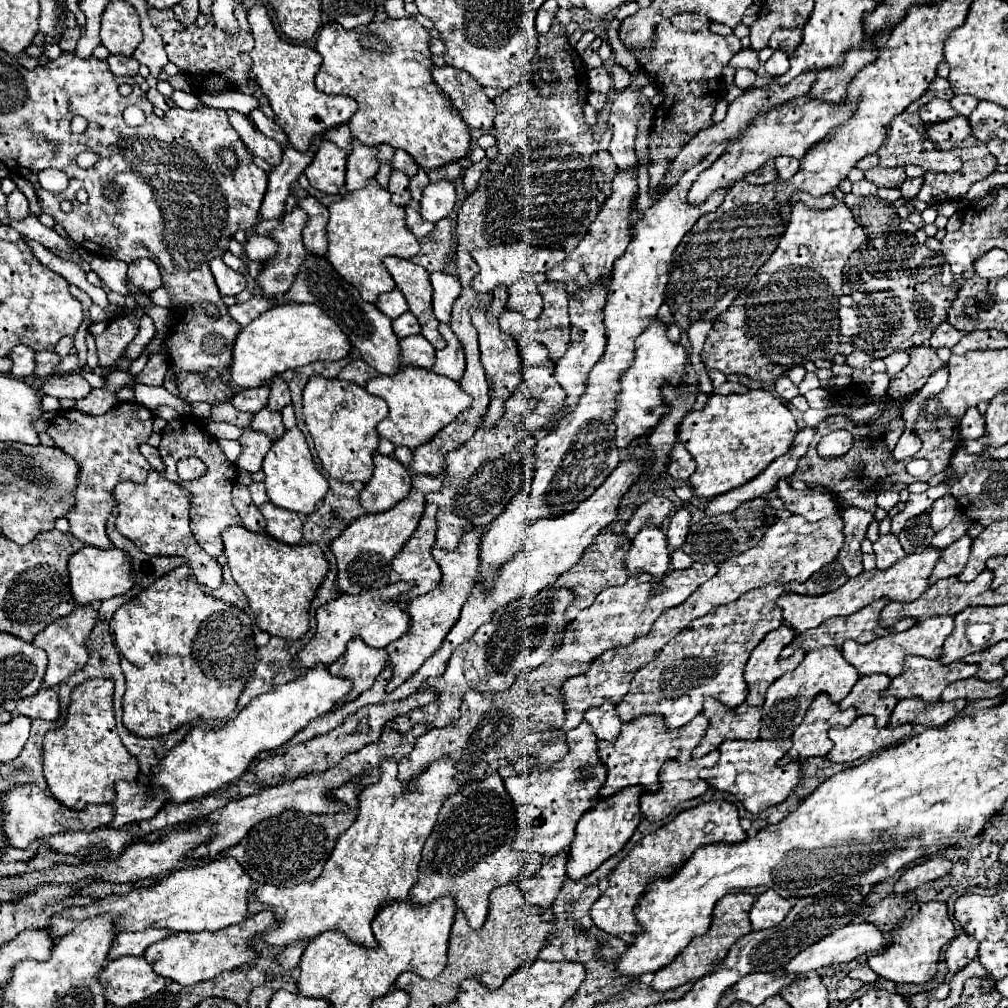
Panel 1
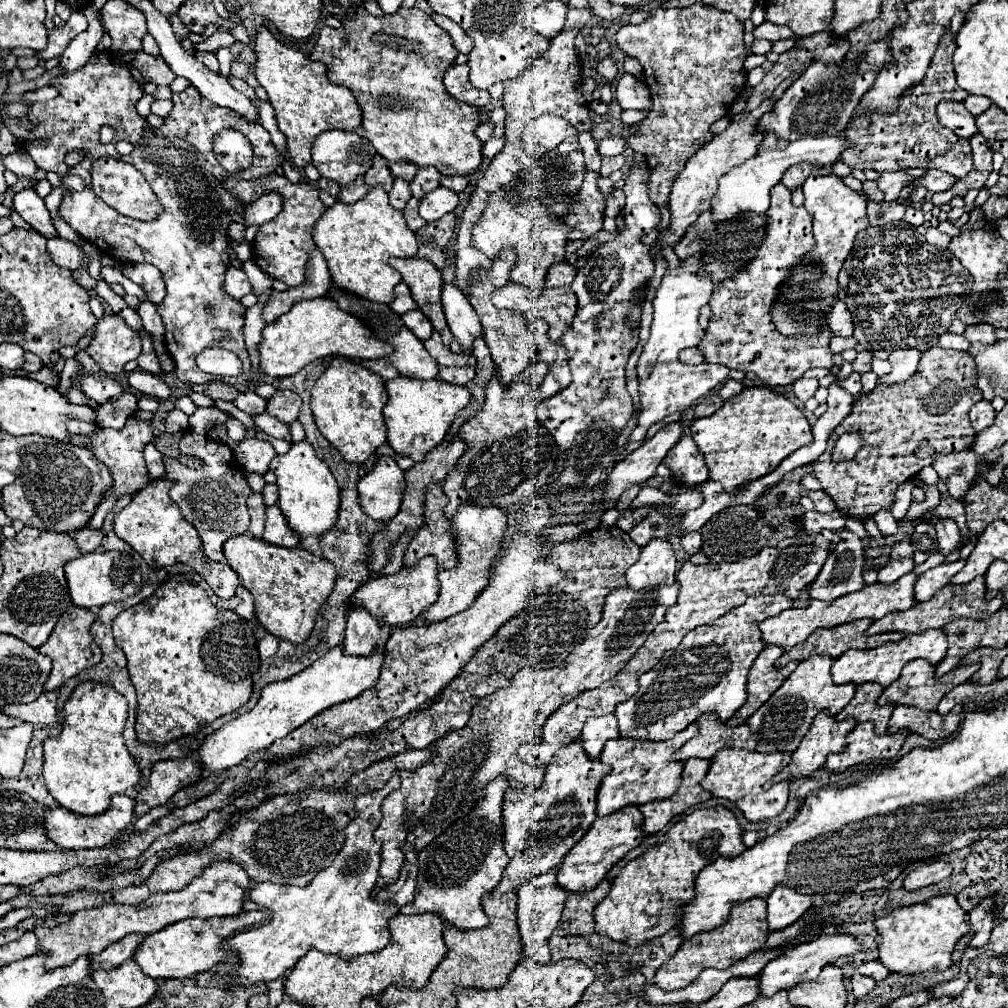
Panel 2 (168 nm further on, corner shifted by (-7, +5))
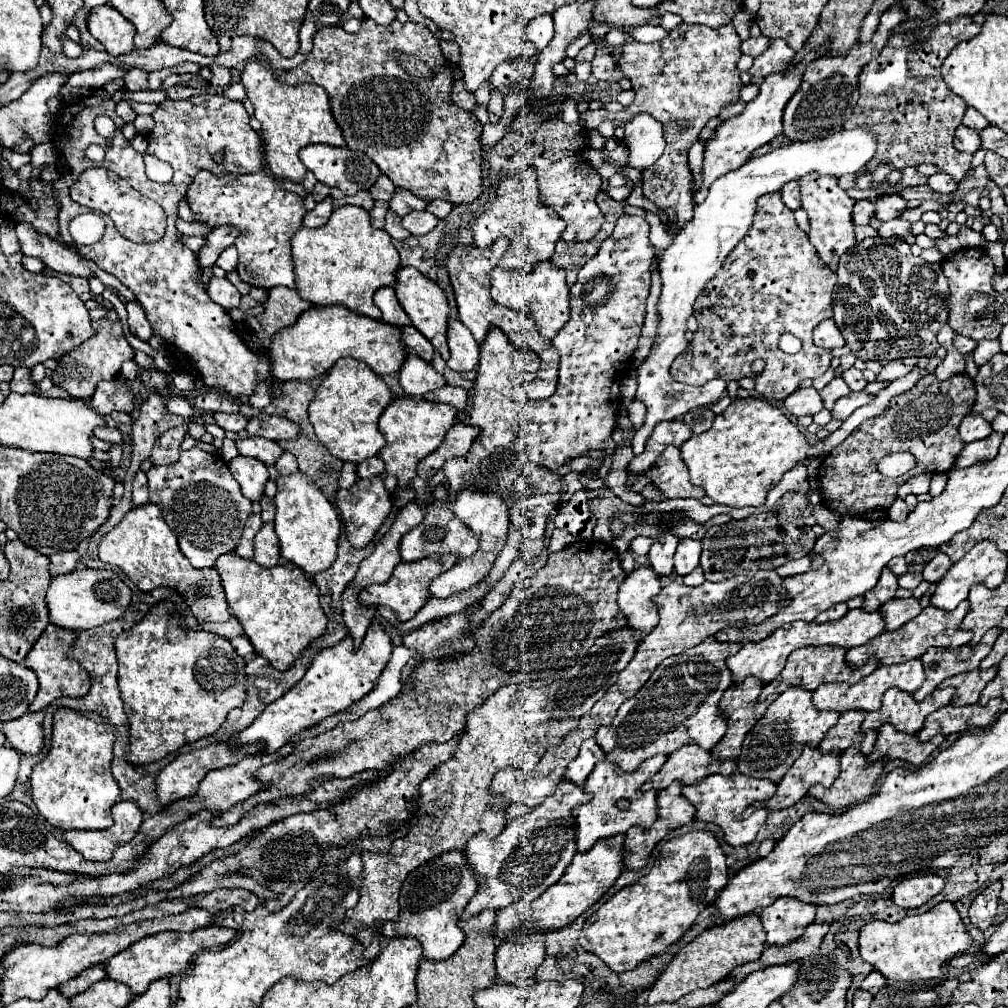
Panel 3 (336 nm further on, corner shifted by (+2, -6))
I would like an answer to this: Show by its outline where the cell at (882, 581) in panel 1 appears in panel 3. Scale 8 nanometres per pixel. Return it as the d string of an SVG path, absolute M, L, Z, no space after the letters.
M863 608L849 610L843 618L833 620L833 622L825 622L825 624L819 624L819 622L795 622L795 624L787 624L783 628L777 628L765 640L745 642L743 648L727 660L727 666L733 672L733 684L743 682L747 676L757 676L759 680L763 680L767 684L767 682L771 682L771 680L775 680L779 676L779 672L785 666L787 656L793 650L797 650L797 648L803 648L803 646L825 646L825 644L843 646L843 648L861 646L867 640L871 640L877 634L881 634L885 630L885 626L887 624L885 624L885 618L883 618L881 610L867 612Z

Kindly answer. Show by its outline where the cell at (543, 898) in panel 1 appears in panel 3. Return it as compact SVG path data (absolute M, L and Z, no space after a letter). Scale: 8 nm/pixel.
M543 932L525 936L521 944L503 942L495 954L497 978L507 984L531 978L537 966L543 962L543 958L545 958L545 934Z

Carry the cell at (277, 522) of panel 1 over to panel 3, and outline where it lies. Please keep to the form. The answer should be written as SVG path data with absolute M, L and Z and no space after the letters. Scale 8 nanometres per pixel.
M267 522L261 526L261 530L255 536L255 558L253 560L265 568L271 568L279 564L279 558L281 558L279 542L277 542L273 524Z

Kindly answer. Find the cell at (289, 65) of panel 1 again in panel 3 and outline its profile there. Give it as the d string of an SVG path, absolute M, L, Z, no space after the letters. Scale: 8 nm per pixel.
M249 60L241 72L241 82L247 88L247 96L255 106L255 118L261 122L261 138L265 142L265 162L273 176L291 182L303 182L307 168L299 160L297 152L309 144L345 146L345 138L333 118L329 94L317 84L287 86L275 78L275 74L261 62Z

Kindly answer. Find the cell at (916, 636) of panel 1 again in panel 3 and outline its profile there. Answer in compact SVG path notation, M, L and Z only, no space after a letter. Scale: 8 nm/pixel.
M919 658L901 662L901 664L881 664L875 672L871 672L865 680L859 680L857 684L847 684L847 682L827 682L821 684L815 692L813 692L813 704L819 710L835 710L835 712L847 712L847 710L879 710L881 708L881 700L887 688L897 686L905 692L915 692L921 684L925 682L925 668L921 664Z

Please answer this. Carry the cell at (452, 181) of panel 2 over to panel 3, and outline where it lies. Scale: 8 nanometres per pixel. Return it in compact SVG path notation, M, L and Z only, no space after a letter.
M431 200L431 202L427 204L427 210L429 210L431 214L435 214L437 218L445 218L445 216L451 212L451 208L453 208L453 204L447 202L447 200Z

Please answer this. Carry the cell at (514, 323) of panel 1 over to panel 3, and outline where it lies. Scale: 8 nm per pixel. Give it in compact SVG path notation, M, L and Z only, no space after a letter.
M541 262L529 274L507 272L497 266L491 272L491 298L501 306L533 316L539 334L547 340L551 340L569 320L569 286L565 282L565 272L551 262Z

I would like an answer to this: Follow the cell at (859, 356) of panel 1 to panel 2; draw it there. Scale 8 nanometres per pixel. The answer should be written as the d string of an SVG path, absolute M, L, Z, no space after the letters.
M860 351L858 357L856 357L856 361L852 363L852 365L854 365L854 371L856 371L856 373L866 373L866 371L870 371L870 359L872 359L872 353L870 353L870 351Z

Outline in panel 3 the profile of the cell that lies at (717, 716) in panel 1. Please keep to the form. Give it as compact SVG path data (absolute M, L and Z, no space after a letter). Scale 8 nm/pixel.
M689 742L667 758L663 768L649 782L643 784L643 790L649 788L663 790L671 784L671 780L681 780L683 784L695 784L703 776L717 774L717 772L729 776L733 774L735 768L737 768L735 760L719 762L711 756L711 752L699 748L695 742Z

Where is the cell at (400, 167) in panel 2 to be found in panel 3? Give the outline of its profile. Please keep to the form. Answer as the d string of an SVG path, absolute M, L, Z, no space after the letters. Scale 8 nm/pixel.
M379 176L379 180L371 186L371 196L375 198L375 200L385 200L385 202L389 202L391 198L393 198L393 194L395 194L395 184L387 178L387 176Z

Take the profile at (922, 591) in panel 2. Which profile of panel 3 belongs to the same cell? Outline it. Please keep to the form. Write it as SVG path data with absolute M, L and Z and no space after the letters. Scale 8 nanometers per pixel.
M909 596L909 598L893 598L887 604L883 604L883 616L887 622L885 630L895 630L899 626L903 626L905 622L909 622L911 618L919 616L921 612L921 598L917 596Z

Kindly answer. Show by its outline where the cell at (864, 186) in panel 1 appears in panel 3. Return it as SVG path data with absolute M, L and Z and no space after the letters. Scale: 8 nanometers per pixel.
M857 200L853 206L853 222L855 224L869 224L875 208L871 200Z

